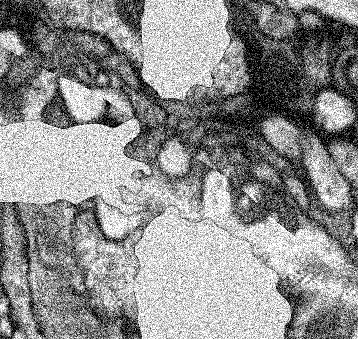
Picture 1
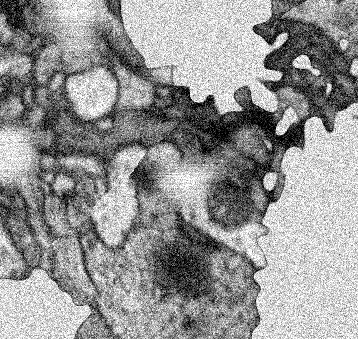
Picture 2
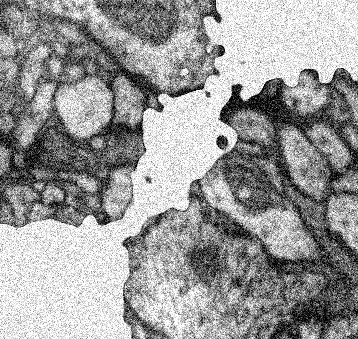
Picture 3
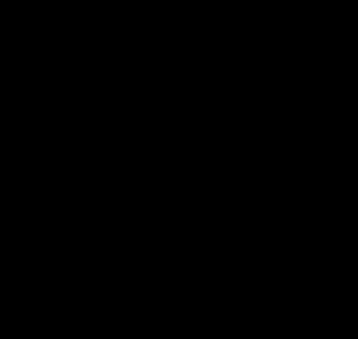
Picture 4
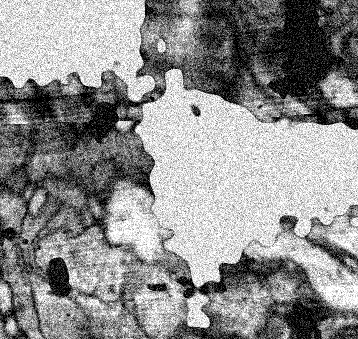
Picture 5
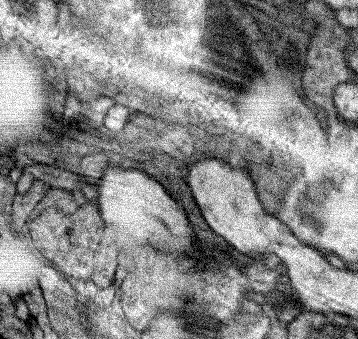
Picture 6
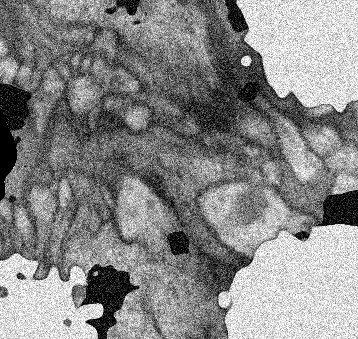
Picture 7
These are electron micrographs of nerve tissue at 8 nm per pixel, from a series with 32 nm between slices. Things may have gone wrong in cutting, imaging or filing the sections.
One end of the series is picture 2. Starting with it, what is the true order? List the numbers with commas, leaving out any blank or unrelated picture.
2, 3, 1, 7, 5, 6

